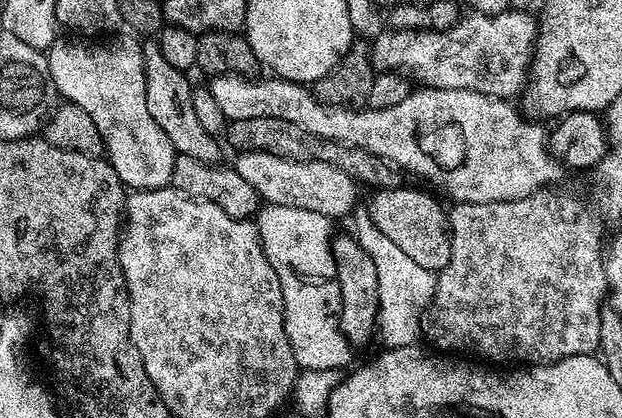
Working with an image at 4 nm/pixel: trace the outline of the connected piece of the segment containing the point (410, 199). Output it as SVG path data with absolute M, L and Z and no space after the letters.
M380 189L373 194L375 197L368 202L368 208L376 227L394 240L408 255L408 259L420 263L429 273L437 274L448 263L452 255L450 242L450 218L447 210L430 193L420 189Z

